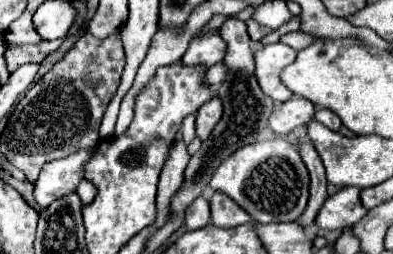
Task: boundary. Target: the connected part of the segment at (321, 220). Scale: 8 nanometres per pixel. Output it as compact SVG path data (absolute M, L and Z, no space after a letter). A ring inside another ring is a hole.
M357 187L339 189L333 197L325 201L323 209L317 215L315 225L319 229L345 229L355 225L367 213L359 199L359 193L361 189Z

